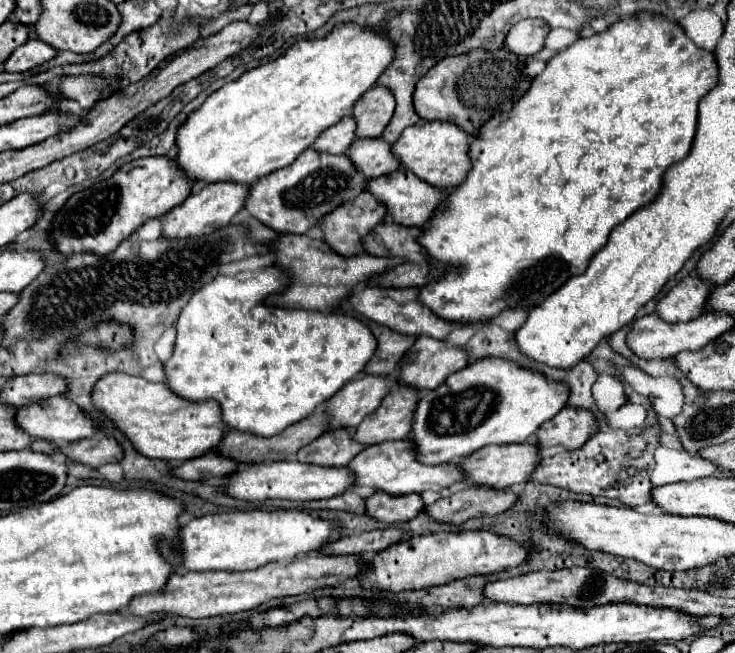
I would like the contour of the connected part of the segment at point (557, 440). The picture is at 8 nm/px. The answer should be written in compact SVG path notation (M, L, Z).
M564 407L556 417L542 423L542 427L538 429L538 445L542 449L554 445L564 445L566 449L578 449L596 431L598 425L592 411Z

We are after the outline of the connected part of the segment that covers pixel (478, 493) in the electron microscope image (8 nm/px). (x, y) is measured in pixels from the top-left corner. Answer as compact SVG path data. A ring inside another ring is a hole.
M468 487L456 491L446 499L438 499L436 503L428 505L426 511L444 523L460 525L466 519L478 515L496 515L504 513L518 501L518 495L508 489L492 489L492 487Z

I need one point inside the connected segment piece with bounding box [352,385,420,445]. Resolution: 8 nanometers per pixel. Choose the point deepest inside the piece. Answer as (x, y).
(391, 420)

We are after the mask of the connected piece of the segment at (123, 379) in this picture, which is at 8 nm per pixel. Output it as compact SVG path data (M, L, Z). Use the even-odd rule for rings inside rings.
M110 373L102 377L94 387L94 405L110 417L132 439L134 447L152 459L188 461L204 455L220 445L224 439L224 421L220 421L220 405L216 401L194 403L176 395L164 383L152 383L144 377L126 373Z

